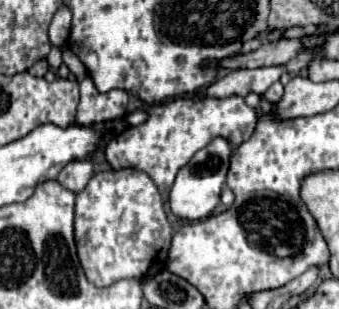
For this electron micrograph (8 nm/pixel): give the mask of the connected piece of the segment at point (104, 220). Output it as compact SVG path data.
M141 170L97 172L75 198L77 256L87 280L95 286L111 286L123 278L139 282L155 278L167 266L171 236L161 192Z

